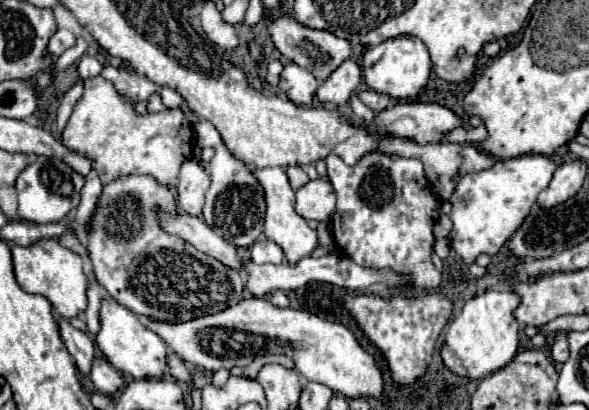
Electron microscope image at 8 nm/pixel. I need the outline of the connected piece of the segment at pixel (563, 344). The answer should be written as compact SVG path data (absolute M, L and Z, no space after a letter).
M557 336L553 346L551 346L551 358L555 362L565 362L569 358L569 344L565 336Z

